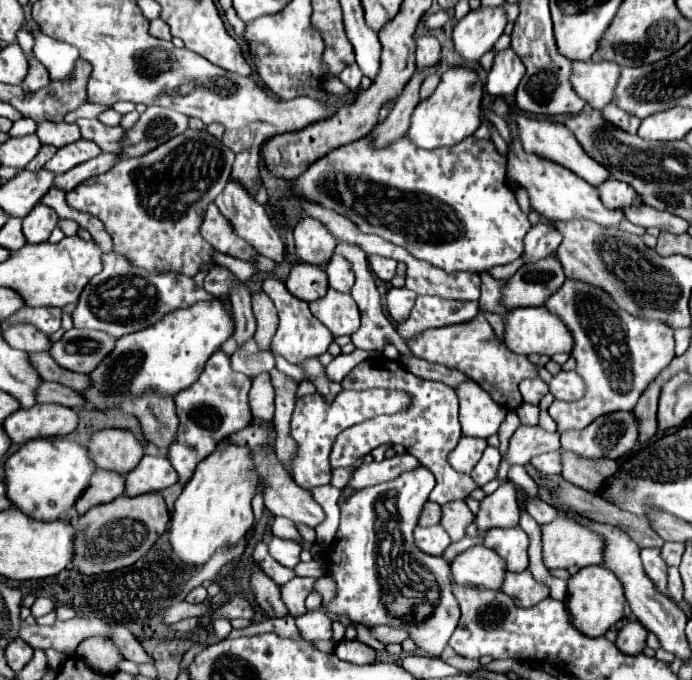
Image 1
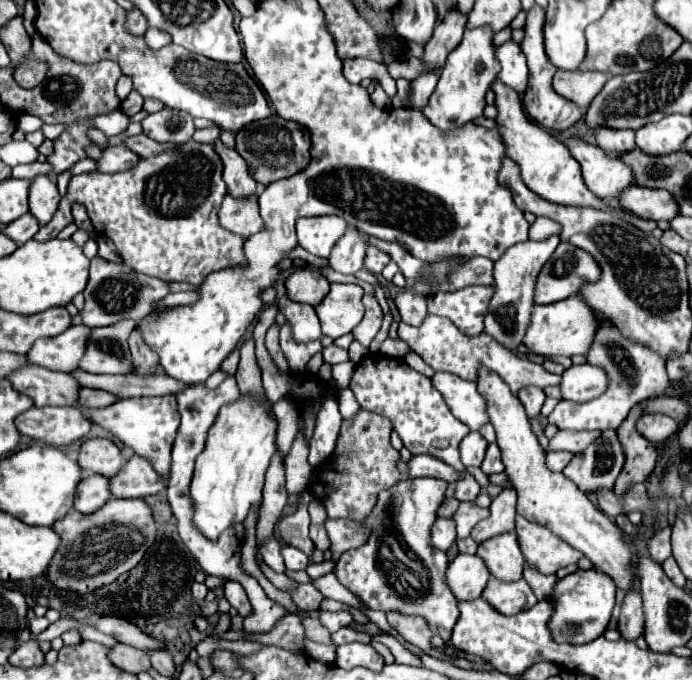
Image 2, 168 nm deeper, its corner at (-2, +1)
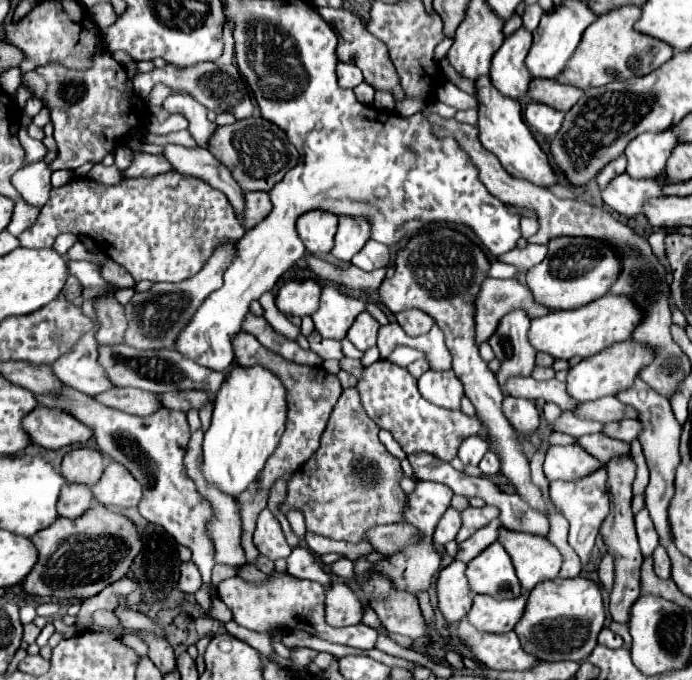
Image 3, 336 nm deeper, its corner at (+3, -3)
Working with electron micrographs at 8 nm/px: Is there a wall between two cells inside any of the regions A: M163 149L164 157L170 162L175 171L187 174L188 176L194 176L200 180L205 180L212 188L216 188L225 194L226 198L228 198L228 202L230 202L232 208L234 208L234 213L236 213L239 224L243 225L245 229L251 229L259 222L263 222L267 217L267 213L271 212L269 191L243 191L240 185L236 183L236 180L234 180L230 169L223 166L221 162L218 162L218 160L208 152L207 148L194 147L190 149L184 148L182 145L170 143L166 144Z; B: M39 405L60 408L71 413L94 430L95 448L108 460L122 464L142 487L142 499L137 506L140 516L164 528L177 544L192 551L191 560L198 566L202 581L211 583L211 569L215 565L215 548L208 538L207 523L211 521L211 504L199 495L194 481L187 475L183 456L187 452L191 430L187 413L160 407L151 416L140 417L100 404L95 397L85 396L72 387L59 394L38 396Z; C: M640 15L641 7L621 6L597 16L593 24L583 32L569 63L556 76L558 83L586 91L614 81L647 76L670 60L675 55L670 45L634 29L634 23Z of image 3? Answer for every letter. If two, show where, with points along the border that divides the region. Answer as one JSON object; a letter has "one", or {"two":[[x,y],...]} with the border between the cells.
{"A":{"two":[[243,191],[243,208],[243,224]]},"B":"one","C":"one"}

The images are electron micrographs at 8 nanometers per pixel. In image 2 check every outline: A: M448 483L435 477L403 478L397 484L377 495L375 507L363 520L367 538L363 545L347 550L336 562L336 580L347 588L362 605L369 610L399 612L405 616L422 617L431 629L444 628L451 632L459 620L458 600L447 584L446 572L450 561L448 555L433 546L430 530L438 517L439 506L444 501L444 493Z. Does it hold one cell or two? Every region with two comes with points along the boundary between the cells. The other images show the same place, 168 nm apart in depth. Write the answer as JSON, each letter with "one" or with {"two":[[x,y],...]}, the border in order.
{"A":"one"}

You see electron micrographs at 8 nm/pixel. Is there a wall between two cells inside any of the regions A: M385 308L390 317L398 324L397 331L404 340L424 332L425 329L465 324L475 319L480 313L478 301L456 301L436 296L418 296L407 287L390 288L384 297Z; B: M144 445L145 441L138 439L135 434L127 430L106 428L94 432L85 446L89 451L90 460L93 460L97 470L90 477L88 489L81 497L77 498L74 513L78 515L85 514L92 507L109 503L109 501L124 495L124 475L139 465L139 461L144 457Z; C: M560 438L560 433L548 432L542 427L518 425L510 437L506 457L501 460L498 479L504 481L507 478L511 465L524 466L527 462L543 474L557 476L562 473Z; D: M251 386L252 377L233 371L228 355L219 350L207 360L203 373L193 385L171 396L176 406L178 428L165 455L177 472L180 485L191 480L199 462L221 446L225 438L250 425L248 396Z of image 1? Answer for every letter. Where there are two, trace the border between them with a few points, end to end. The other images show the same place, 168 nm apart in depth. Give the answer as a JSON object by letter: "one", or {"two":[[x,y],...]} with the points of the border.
{"A":{"two":[[418,296],[408,316],[398,324]]},"B":{"two":[[97,468],[119,472],[123,475]]},"C":{"two":[[559,450],[543,452],[535,456],[531,461]]},"D":"one"}

